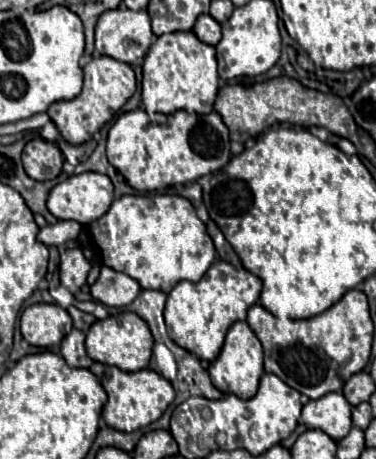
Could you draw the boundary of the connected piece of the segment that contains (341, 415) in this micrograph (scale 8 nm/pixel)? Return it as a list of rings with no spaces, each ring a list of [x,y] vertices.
[[[327,393],[303,407],[301,421],[309,429],[327,433],[333,441],[341,441],[351,429],[351,405],[341,393]]]

